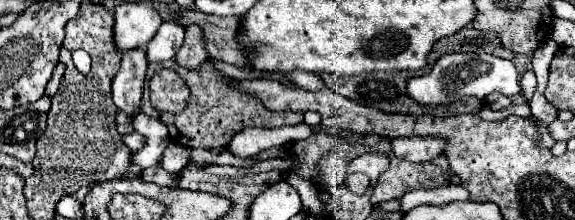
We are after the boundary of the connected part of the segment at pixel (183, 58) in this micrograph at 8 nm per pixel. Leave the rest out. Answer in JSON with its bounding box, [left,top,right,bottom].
[175,26,209,70]

